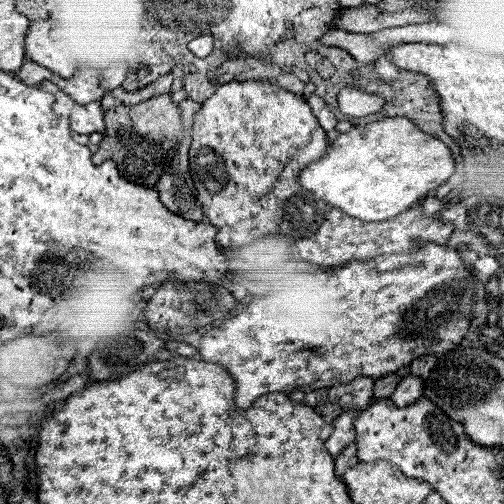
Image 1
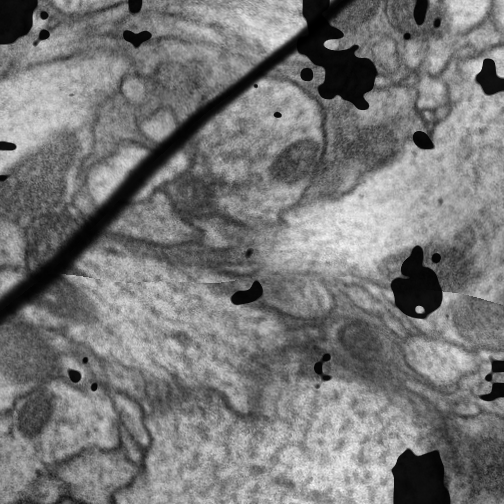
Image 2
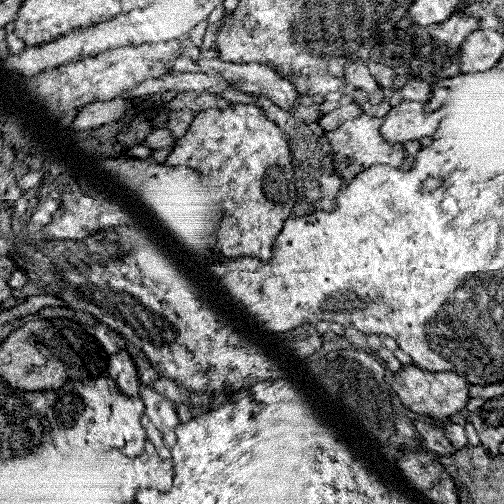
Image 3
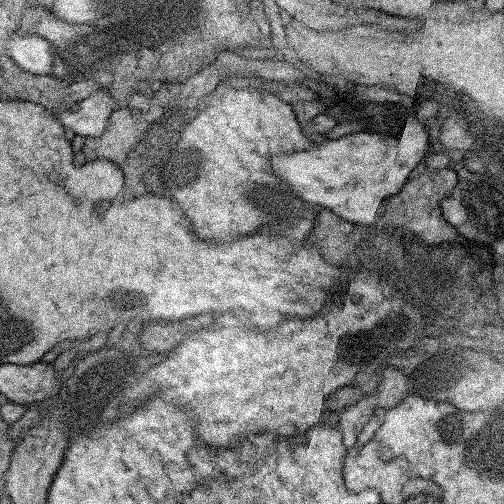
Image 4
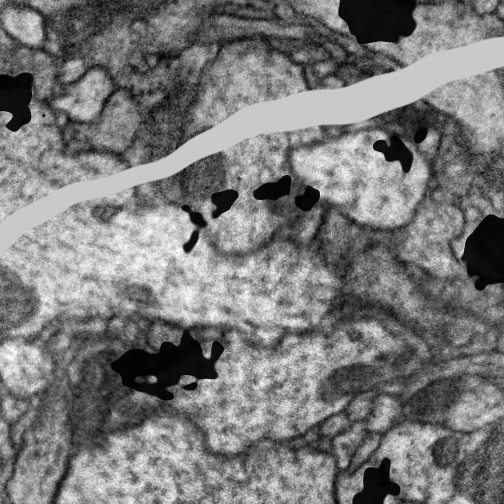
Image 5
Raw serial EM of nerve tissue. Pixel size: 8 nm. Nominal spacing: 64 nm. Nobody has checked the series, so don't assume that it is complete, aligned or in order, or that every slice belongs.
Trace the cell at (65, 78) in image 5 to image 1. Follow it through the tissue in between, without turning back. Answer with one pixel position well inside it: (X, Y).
(113, 76)

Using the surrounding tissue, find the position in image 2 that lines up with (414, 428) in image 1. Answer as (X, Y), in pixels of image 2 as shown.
(63, 407)

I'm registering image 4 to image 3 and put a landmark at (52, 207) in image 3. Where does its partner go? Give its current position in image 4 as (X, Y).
(447, 205)

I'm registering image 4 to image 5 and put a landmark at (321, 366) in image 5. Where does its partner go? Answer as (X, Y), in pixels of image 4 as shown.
(323, 357)

